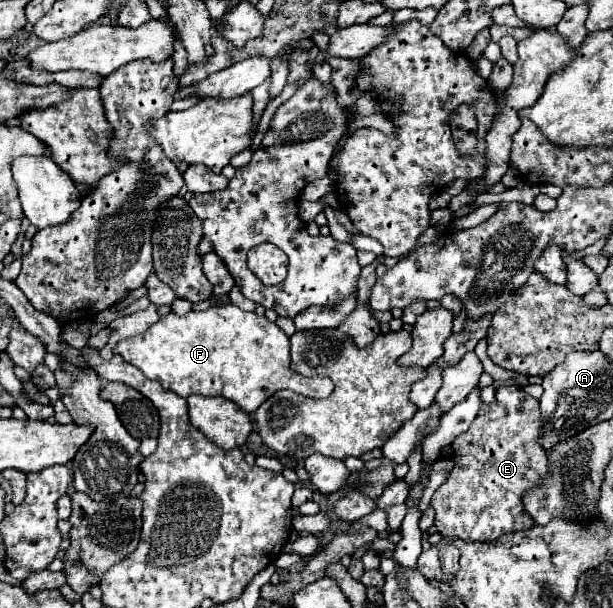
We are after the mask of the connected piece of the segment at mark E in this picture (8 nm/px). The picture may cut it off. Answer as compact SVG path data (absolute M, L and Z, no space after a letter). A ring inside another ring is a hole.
M496 387L496 401L482 403L470 429L454 439L454 461L446 483L442 483L430 507L436 511L434 525L446 539L494 541L502 535L524 531L534 525L522 507L522 493L548 473L546 453L538 443L540 403L522 387Z

